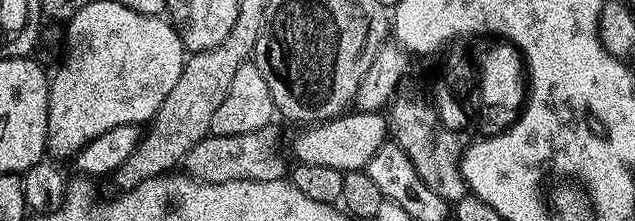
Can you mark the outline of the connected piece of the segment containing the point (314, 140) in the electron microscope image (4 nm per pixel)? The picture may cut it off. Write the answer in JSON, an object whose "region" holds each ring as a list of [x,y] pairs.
{"region":[[[359,110],[354,112],[355,114],[351,113],[347,112],[337,118],[328,118],[322,124],[311,124],[300,129],[303,131],[291,142],[291,150],[295,153],[294,161],[304,162],[305,164],[329,164],[329,168],[337,168],[344,172],[366,168],[369,160],[373,158],[373,152],[377,152],[377,148],[381,148],[381,144],[388,141],[389,122],[382,113],[373,110]]]}

